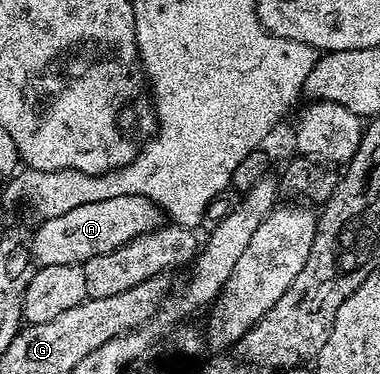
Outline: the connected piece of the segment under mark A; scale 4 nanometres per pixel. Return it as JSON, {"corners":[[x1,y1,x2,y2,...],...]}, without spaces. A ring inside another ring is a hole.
{"corners":[[125,196,124,198,107,198,105,202,88,202,88,206,76,206,76,210,68,210,68,214,47,216,42,225,34,232,34,241,30,240,28,247,33,253,33,262,38,266,64,266,65,264,85,264,88,258,96,258,96,254,108,254,145,232,153,232,162,227,164,213,157,204,152,203,147,196]]}

